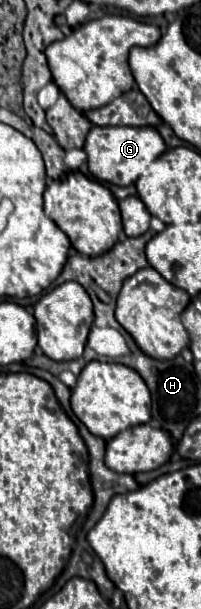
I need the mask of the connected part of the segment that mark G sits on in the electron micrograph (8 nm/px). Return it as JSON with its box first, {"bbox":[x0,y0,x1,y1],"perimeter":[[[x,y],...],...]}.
{"bbox":[84,126,166,186],"perimeter":[[[92,126],[84,152],[88,154],[88,170],[94,178],[118,186],[134,184],[140,174],[166,150],[166,144],[154,126]]]}

